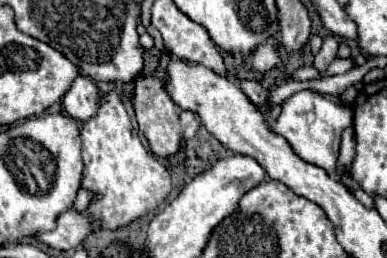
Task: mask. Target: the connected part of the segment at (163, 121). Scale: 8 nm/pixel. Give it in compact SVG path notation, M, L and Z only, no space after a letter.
M139 76L133 88L133 108L139 130L145 134L149 148L155 156L171 156L179 150L181 142L181 126L179 126L179 106L165 92L163 84L155 76Z

